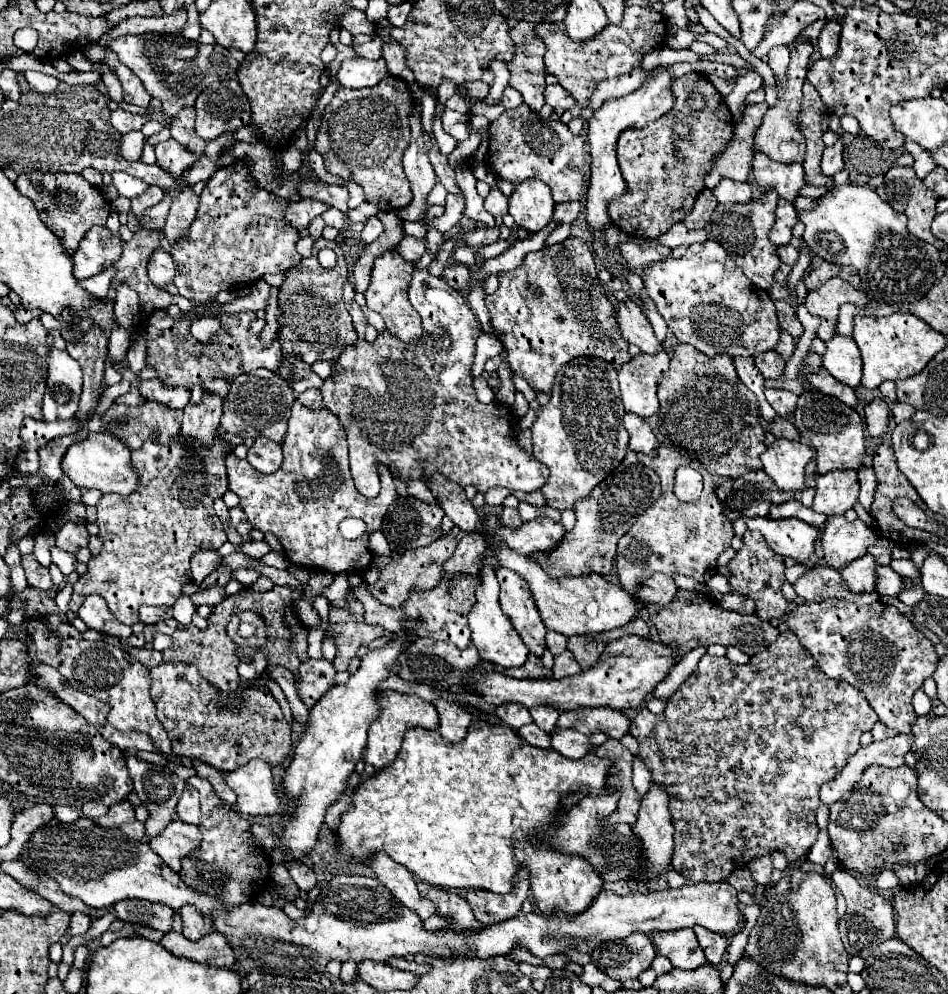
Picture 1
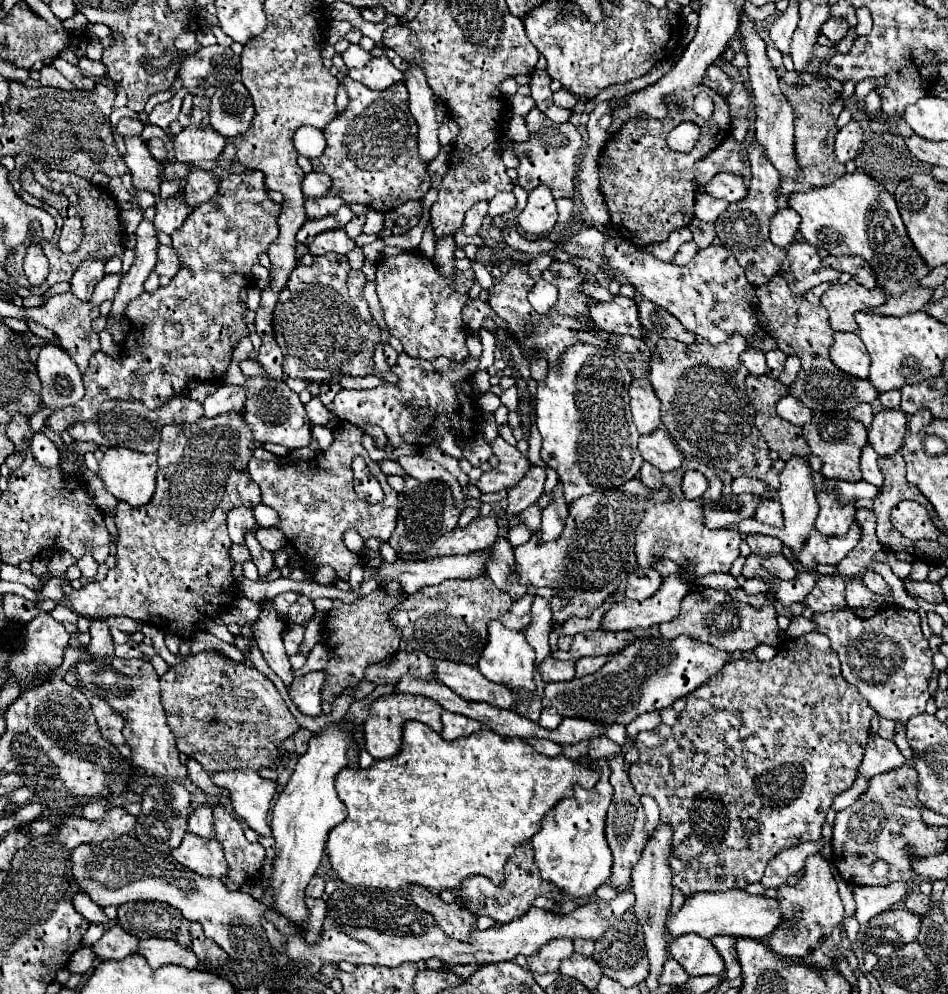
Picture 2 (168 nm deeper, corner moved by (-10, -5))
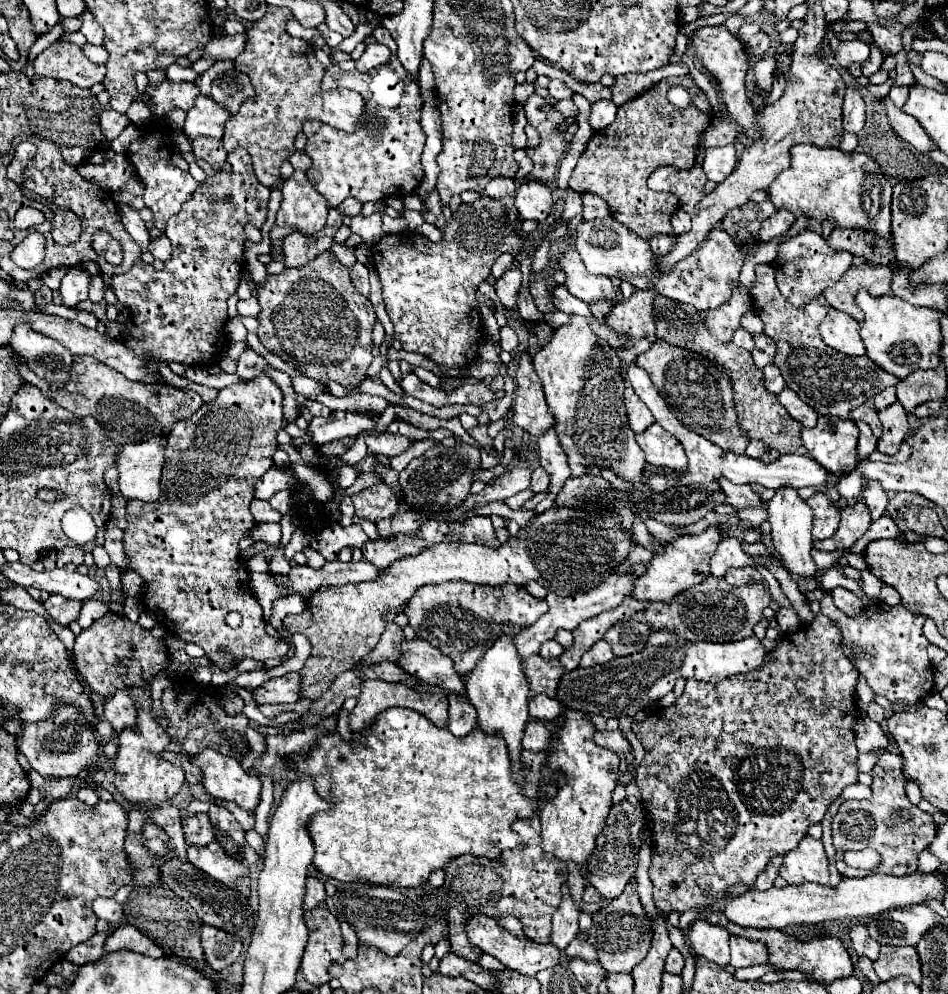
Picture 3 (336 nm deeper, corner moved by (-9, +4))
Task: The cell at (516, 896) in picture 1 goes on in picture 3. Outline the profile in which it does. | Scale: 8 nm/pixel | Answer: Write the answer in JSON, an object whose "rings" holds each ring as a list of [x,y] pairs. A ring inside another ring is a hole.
{"rings":[[[534,813],[528,819],[520,819],[514,825],[514,831],[522,837],[522,843],[514,849],[504,849],[500,853],[500,859],[488,859],[488,857],[476,857],[476,855],[460,855],[446,863],[444,867],[444,903],[446,903],[446,921],[450,931],[450,951],[456,953],[462,959],[478,961],[482,951],[476,945],[466,945],[464,937],[456,937],[456,929],[464,933],[466,921],[478,915],[488,915],[492,919],[500,919],[506,915],[514,915],[520,919],[524,935],[534,943],[548,943],[550,941],[550,929],[552,929],[552,915],[560,905],[562,893],[560,887],[566,883],[566,863],[556,859],[552,853],[546,853],[540,845],[540,819],[538,813]]]}

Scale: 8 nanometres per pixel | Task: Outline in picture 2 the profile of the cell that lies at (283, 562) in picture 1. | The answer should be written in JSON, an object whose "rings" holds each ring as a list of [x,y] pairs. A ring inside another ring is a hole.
{"rings":[[[233,544],[229,548],[229,560],[231,560],[231,564],[245,564],[251,560],[251,554],[245,544]]]}

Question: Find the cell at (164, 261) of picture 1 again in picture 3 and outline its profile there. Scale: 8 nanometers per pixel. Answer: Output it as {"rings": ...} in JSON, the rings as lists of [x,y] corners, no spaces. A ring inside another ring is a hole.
{"rings":[[[160,235],[158,239],[152,239],[152,241],[150,241],[148,251],[150,251],[156,259],[160,259],[160,261],[168,261],[168,257],[172,255],[172,245],[170,245],[170,241],[168,241],[166,235]]]}

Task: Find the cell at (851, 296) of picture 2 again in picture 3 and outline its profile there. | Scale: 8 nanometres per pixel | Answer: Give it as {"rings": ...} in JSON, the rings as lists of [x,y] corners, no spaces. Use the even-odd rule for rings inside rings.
{"rings":[[[864,263],[858,267],[850,267],[832,289],[824,291],[824,297],[834,309],[840,309],[852,315],[856,321],[862,321],[860,307],[854,301],[856,293],[860,289],[868,289],[876,297],[888,295],[890,283],[892,283],[892,267]]]}

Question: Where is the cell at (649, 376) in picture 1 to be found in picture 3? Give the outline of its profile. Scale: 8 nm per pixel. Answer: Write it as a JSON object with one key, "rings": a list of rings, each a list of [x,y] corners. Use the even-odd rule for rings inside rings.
{"rings":[[[626,387],[626,391],[624,391],[624,407],[626,407],[626,415],[628,415],[628,425],[632,427],[634,433],[642,433],[654,421],[652,413],[640,401],[640,397],[632,391],[632,387]]]}

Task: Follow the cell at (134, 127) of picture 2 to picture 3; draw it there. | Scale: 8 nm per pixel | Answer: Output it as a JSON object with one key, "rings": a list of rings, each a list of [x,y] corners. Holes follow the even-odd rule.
{"rings":[[[100,109],[98,119],[100,119],[100,131],[108,141],[114,141],[128,125],[128,117],[114,109]]]}

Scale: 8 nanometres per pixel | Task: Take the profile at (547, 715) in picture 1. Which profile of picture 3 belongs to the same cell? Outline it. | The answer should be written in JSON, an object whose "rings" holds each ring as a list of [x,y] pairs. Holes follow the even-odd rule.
{"rings":[[[536,695],[528,701],[528,713],[532,719],[552,721],[562,713],[562,707],[556,699],[550,699],[548,695]]]}

